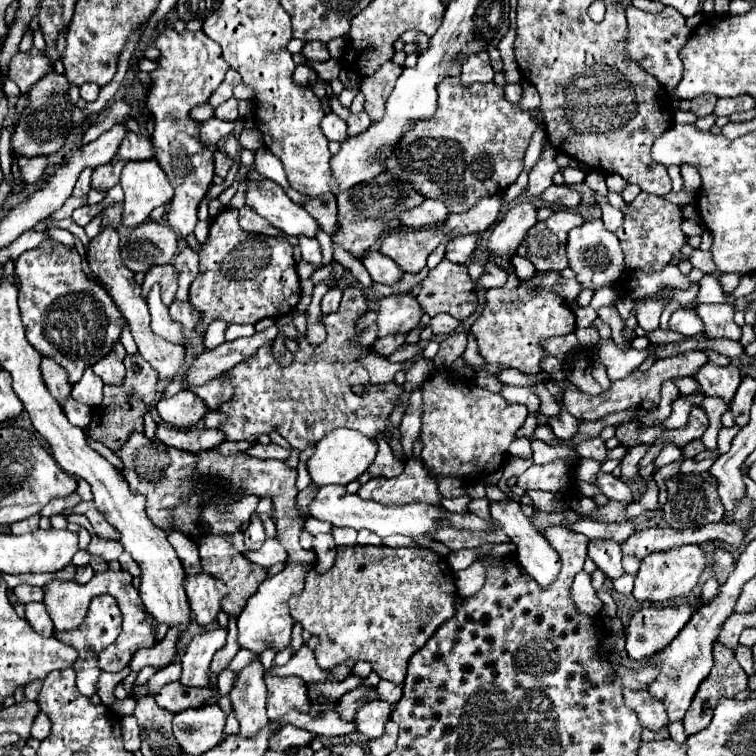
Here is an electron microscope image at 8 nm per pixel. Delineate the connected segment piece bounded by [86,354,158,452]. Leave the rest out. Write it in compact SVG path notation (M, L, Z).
M126 354L124 366L126 366L126 376L122 384L104 384L104 394L128 394L126 400L112 404L112 406L96 406L92 410L92 420L86 428L90 438L102 442L114 452L120 452L122 444L128 440L132 432L144 432L144 416L152 408L150 404L156 398L156 384L158 384L158 376L154 368L140 354L134 354L134 356Z

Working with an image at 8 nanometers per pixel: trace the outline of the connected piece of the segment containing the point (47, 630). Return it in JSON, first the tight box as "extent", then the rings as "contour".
{"extent":[26,602,54,638],"contour":[[[30,602],[26,604],[26,620],[30,622],[30,626],[44,638],[54,634],[54,624],[52,618],[46,610],[46,606],[42,602]]]}

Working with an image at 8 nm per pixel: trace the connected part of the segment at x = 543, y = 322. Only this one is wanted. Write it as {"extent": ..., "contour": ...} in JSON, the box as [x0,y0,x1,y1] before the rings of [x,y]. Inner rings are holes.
{"extent":[470,266,576,376],"contour":[[[510,266],[506,272],[508,282],[500,288],[490,288],[484,294],[486,302],[482,314],[470,326],[470,332],[478,342],[480,356],[484,356],[488,364],[516,368],[522,374],[534,376],[540,372],[540,364],[548,356],[540,342],[574,332],[576,316],[568,306],[564,306],[566,300],[554,292],[554,286],[562,280],[560,272],[534,272],[534,276],[528,280],[518,278],[514,266]]]}

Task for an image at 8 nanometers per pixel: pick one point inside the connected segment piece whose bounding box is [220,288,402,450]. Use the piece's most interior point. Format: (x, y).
(304, 401)

